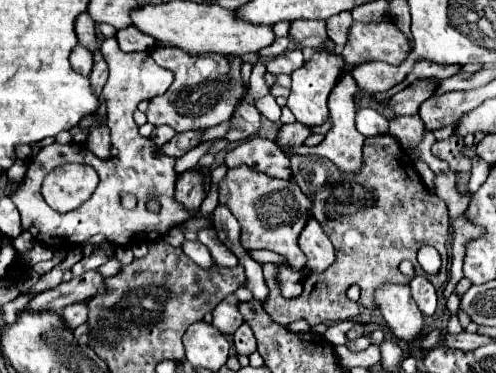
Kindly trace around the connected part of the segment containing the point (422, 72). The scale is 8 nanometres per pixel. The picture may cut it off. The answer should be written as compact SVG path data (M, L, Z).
M419 59L413 67L413 71L401 81L401 89L405 89L407 85L411 85L416 79L447 79L451 75L455 75L457 71L461 71L461 65L439 65L433 63L429 59Z

